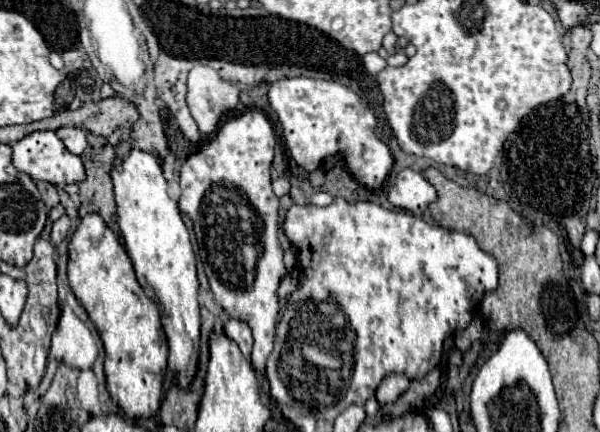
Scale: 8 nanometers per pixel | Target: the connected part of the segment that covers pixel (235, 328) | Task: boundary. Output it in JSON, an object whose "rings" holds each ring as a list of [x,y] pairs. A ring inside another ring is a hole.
{"rings":[[[229,319],[225,323],[225,335],[235,341],[243,353],[245,359],[249,359],[251,355],[251,347],[253,347],[253,337],[251,337],[251,331],[247,327],[247,323],[243,321],[237,321],[237,319]]]}

